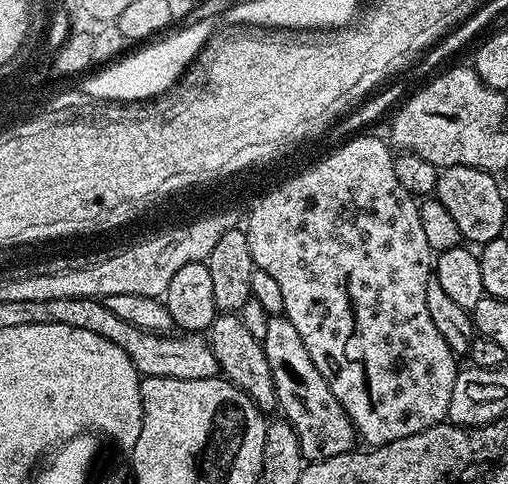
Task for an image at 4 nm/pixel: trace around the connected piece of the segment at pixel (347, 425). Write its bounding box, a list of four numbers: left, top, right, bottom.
[262,315,356,462]

